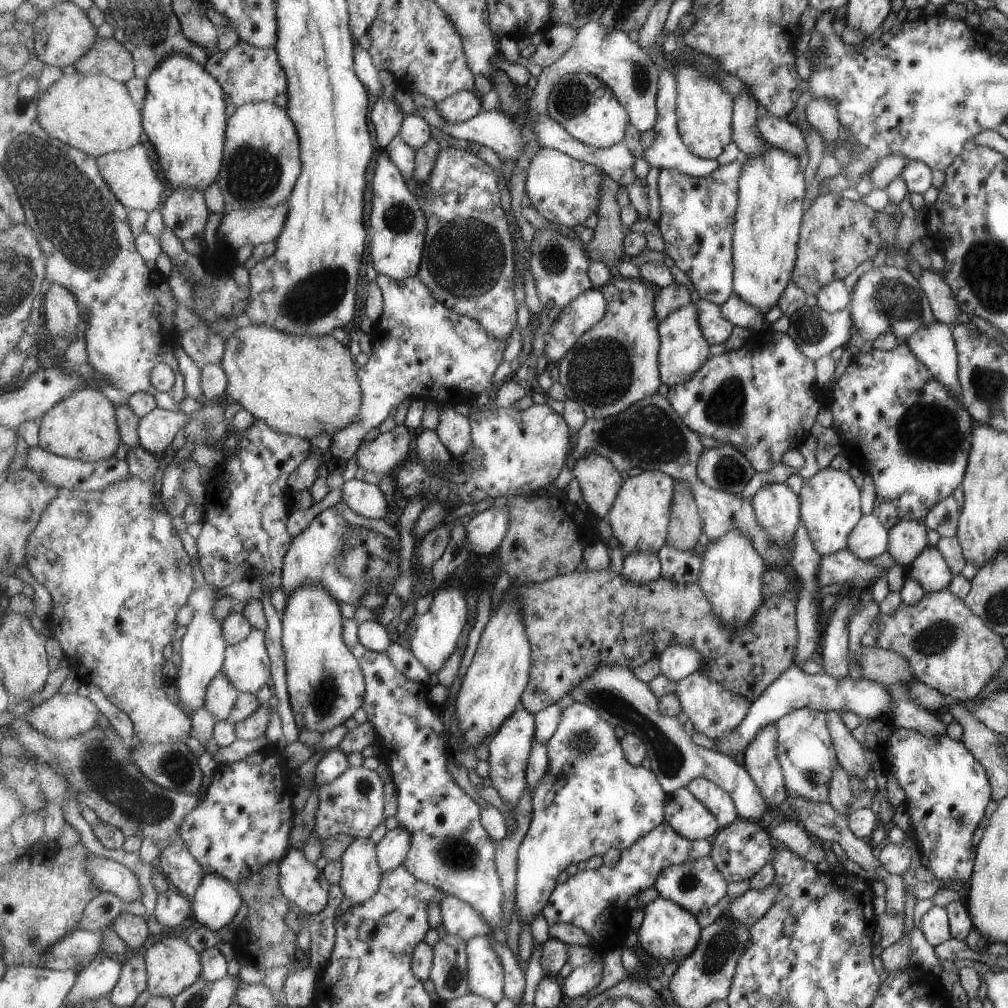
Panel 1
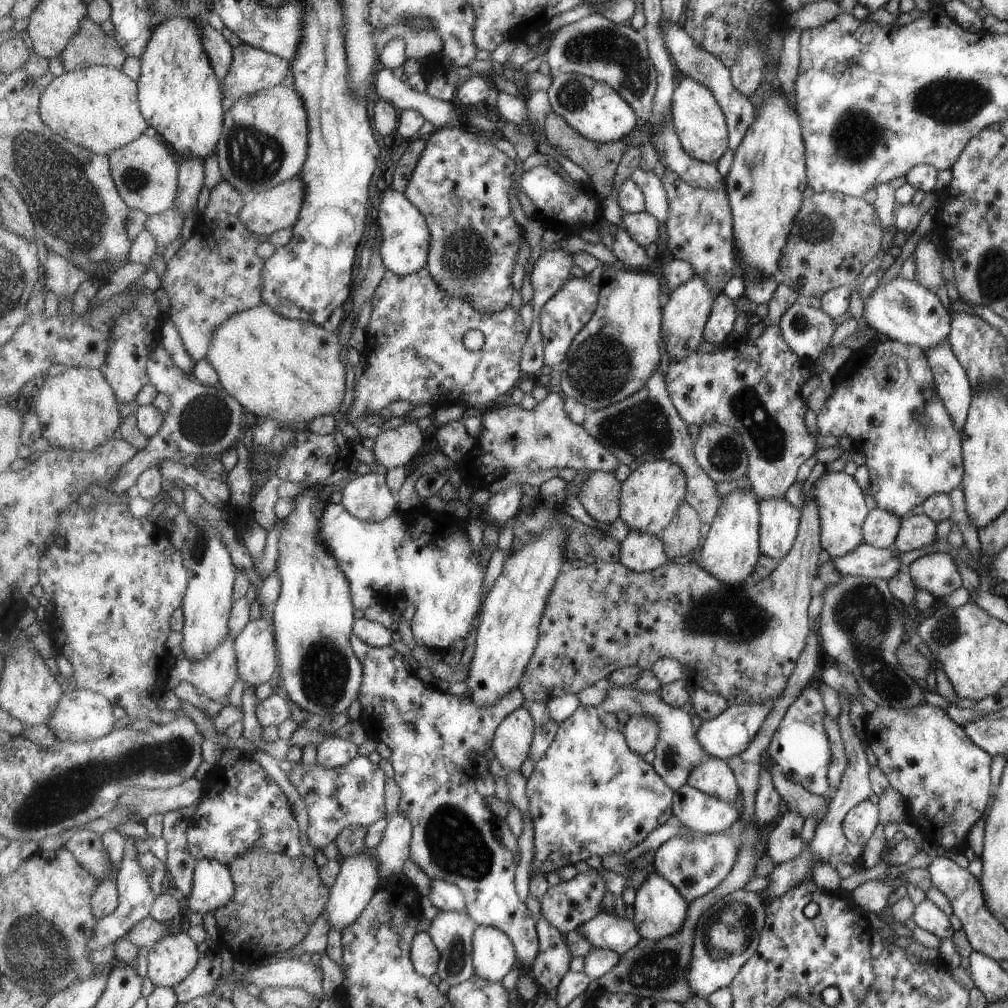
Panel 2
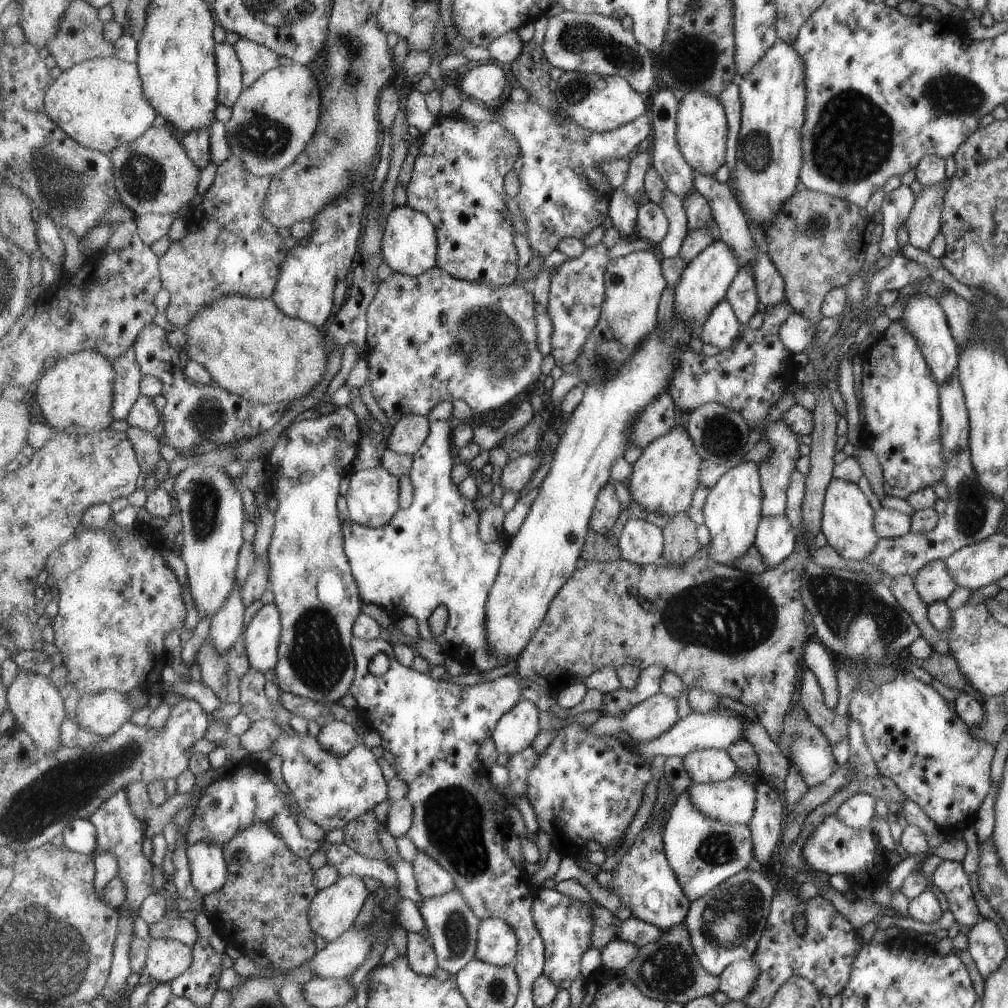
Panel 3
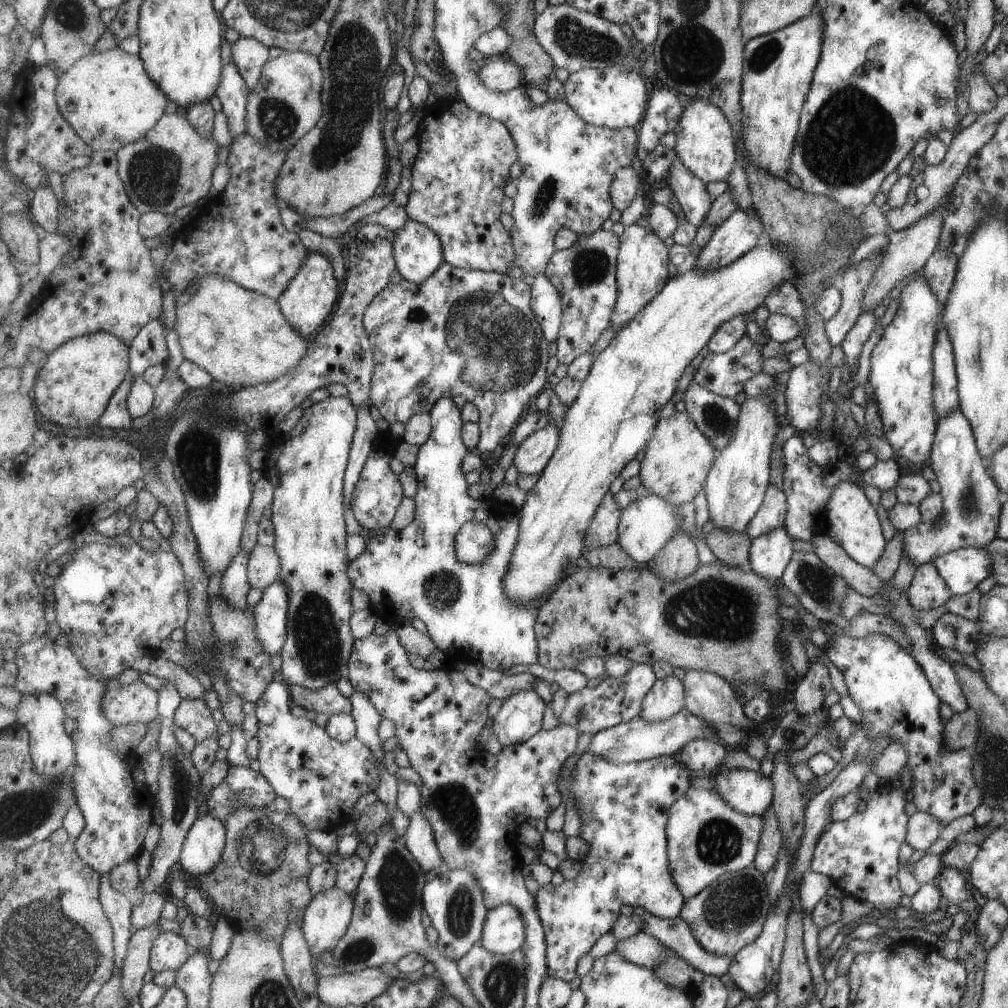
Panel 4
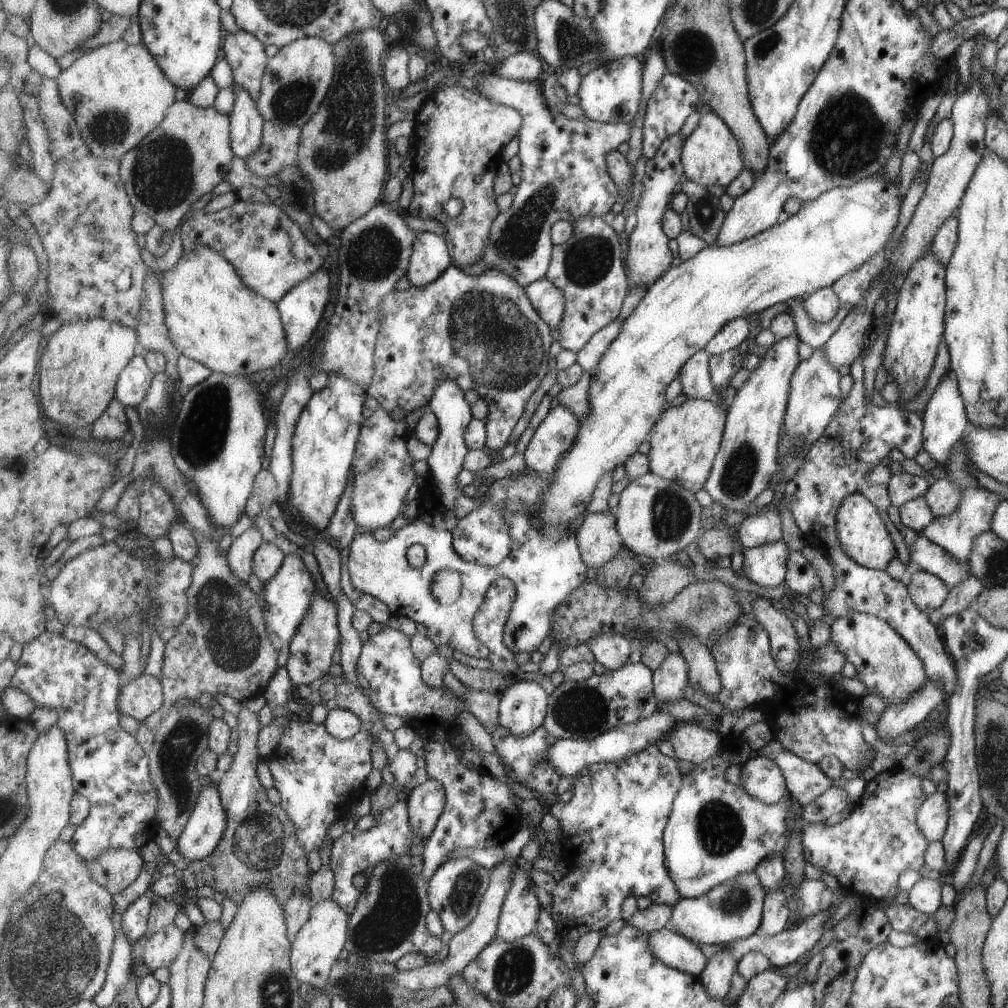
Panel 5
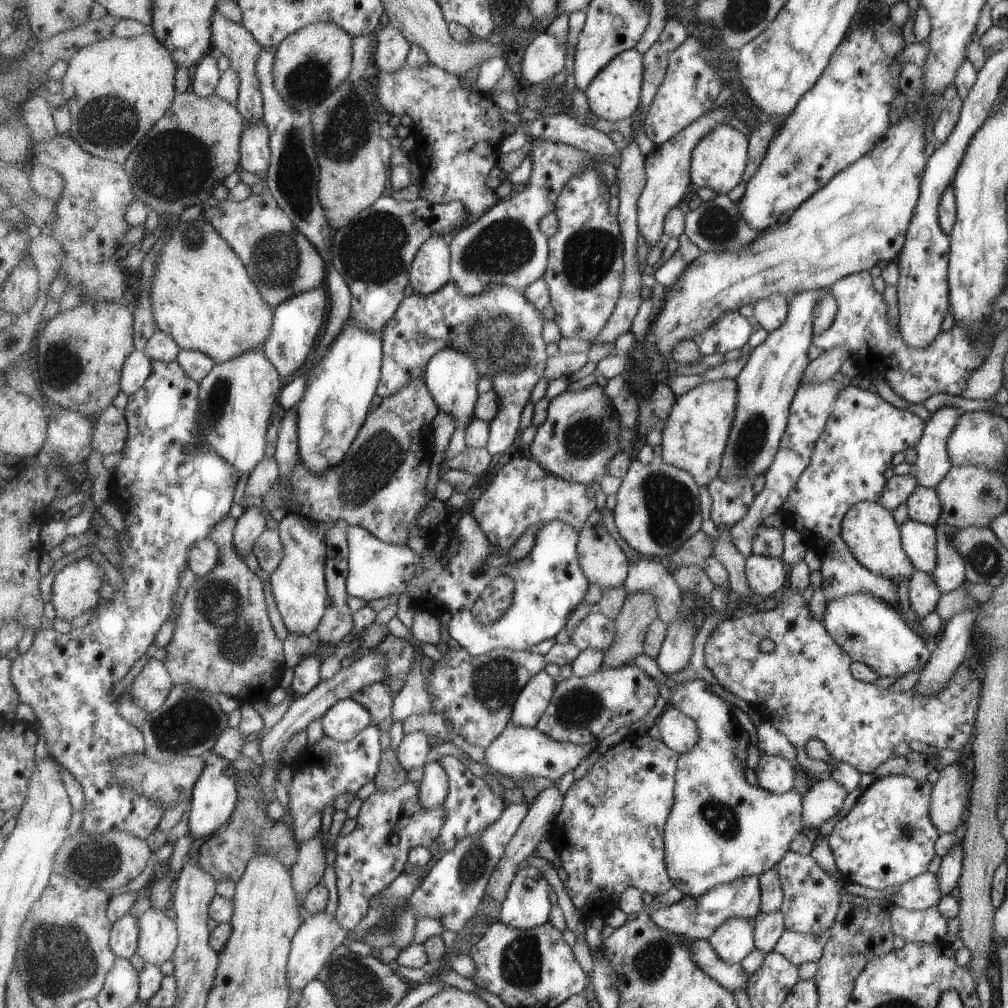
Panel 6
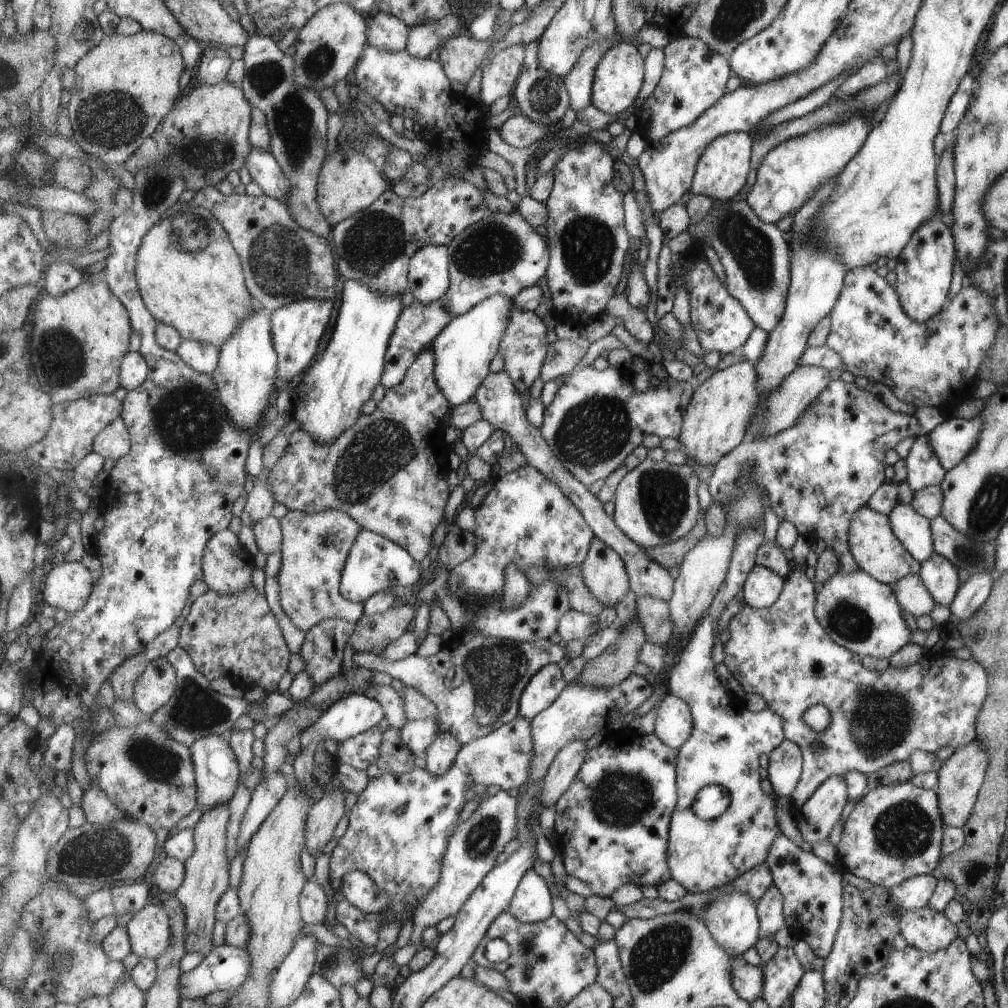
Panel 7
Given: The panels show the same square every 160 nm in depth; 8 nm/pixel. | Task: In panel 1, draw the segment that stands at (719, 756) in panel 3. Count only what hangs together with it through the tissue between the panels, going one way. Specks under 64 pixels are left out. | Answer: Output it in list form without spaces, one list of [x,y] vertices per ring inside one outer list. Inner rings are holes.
[[[708,778],[693,779],[687,788],[718,818],[721,828],[729,826],[740,816],[731,794]]]

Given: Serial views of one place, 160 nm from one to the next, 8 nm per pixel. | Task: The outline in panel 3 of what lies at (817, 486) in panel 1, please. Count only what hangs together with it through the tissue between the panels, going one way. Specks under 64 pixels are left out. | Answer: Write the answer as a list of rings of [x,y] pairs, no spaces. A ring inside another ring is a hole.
[[[832,477],[827,484],[822,503],[821,530],[827,545],[845,560],[865,560],[879,542],[873,522],[873,508],[869,506],[869,500],[855,484],[839,478]]]

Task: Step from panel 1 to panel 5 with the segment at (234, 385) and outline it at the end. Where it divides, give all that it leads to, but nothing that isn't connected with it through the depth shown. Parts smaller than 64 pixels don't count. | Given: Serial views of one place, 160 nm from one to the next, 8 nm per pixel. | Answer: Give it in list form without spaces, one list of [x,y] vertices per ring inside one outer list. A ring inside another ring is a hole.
[[[197,244],[191,252],[182,252],[178,262],[164,274],[163,296],[169,340],[182,355],[201,362],[211,371],[247,376],[277,366],[289,352],[278,304],[247,286],[235,264],[207,244]]]

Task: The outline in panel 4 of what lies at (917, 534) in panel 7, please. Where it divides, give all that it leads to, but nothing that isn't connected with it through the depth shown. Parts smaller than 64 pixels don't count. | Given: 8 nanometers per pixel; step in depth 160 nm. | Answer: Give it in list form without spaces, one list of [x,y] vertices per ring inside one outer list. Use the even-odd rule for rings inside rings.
[[[963,548],[951,550],[935,556],[930,563],[945,580],[950,595],[963,595],[970,592],[990,577],[991,559],[982,548]]]

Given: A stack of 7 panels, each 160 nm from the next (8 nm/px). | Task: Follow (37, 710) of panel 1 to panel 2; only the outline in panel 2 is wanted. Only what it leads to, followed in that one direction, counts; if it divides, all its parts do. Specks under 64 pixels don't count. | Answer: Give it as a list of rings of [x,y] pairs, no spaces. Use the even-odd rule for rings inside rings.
[[[75,689],[68,692],[65,690],[48,722],[48,727],[57,736],[57,740],[80,743],[94,741],[107,736],[115,728],[113,706],[114,704],[104,694],[89,689]]]

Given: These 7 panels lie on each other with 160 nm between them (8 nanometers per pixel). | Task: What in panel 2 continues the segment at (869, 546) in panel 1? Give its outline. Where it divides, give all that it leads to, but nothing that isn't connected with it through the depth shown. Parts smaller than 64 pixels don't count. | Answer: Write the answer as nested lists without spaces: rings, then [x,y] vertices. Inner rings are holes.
[[[877,507],[871,509],[862,524],[862,542],[876,549],[891,547],[901,521],[892,512]]]

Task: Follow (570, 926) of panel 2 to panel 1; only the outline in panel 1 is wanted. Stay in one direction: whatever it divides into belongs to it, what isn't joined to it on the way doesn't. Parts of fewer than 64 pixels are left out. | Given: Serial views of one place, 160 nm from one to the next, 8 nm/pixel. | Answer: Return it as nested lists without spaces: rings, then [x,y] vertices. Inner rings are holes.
[[[663,821],[662,825],[622,851],[621,860],[615,866],[602,864],[598,869],[584,869],[557,885],[551,895],[550,904],[543,912],[549,927],[567,923],[582,928],[592,937],[591,946],[597,948],[594,963],[577,967],[566,979],[561,980],[566,1001],[591,992],[603,980],[603,956],[606,953],[607,939],[611,937],[607,928],[611,926],[611,922],[617,922],[621,914],[628,915],[629,898],[637,897],[639,892],[647,888],[655,888],[659,875],[668,867],[709,857],[712,843],[710,839],[690,841],[681,836],[667,821]]]

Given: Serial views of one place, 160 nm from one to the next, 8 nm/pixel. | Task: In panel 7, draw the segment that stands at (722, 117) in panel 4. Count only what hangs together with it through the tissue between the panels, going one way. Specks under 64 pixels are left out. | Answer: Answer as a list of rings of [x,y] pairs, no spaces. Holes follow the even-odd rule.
[[[739,131],[717,137],[706,148],[698,162],[698,169],[691,188],[693,194],[704,194],[716,201],[731,201],[737,196],[748,181],[752,171],[752,152],[754,136],[751,133]]]

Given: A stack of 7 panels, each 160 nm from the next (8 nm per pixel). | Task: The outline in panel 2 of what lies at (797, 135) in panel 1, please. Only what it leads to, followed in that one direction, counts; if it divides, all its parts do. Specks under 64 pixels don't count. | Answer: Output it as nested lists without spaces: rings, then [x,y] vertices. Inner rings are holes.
[[[662,21],[662,35],[666,40],[667,46],[672,54],[672,58],[677,64],[681,76],[694,78],[696,81],[702,82],[715,93],[729,122],[729,149],[735,152],[741,142],[743,142],[747,131],[750,130],[752,124],[758,119],[758,108],[753,106],[753,102],[749,100],[749,97],[745,96],[734,85],[731,69],[727,68],[720,58],[717,58],[717,56],[707,52],[703,47],[699,46],[696,40],[685,30],[683,24],[667,24],[667,22]]]

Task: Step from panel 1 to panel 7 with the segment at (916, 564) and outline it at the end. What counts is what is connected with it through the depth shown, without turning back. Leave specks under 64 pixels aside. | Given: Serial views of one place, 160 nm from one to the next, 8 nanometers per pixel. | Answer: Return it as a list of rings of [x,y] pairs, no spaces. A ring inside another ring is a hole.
[[[918,574],[907,575],[891,587],[902,612],[914,618],[928,615],[935,606],[934,598]]]

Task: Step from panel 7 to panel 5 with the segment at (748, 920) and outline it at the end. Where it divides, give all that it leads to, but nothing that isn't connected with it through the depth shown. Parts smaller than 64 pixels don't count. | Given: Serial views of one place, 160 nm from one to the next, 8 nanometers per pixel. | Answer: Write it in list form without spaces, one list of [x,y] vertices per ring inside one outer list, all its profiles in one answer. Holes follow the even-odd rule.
[[[727,948],[713,954],[700,978],[713,998],[727,1000],[727,994],[731,990],[731,978],[734,978],[738,968],[739,958],[735,958],[733,950]]]

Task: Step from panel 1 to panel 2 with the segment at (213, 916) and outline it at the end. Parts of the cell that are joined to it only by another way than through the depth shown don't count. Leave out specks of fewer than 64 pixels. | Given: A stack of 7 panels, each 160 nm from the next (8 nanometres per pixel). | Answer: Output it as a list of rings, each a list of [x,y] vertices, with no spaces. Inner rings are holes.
[[[201,859],[194,874],[194,889],[185,900],[187,911],[202,915],[229,905],[236,895],[236,884],[229,866],[215,859]]]

